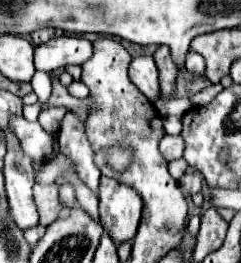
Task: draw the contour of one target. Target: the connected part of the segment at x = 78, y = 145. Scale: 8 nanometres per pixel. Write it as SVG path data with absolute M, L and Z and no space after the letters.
M67 113L61 121L57 141L59 141L61 153L73 159L79 179L91 191L97 191L101 173L93 163L93 149L91 149L91 143L87 139L87 135L85 135L85 123L79 121L73 113Z

